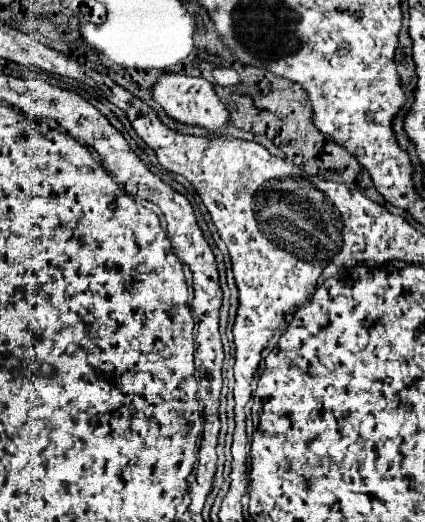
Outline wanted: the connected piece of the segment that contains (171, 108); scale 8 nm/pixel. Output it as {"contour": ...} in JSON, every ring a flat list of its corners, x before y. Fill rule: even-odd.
{"contour":[[163,74,157,84,153,86,153,98,159,102,165,112,185,124,199,124,211,132,217,132,229,122,229,112,217,98,213,86,205,78,191,78,191,76,181,76,181,74]]}

